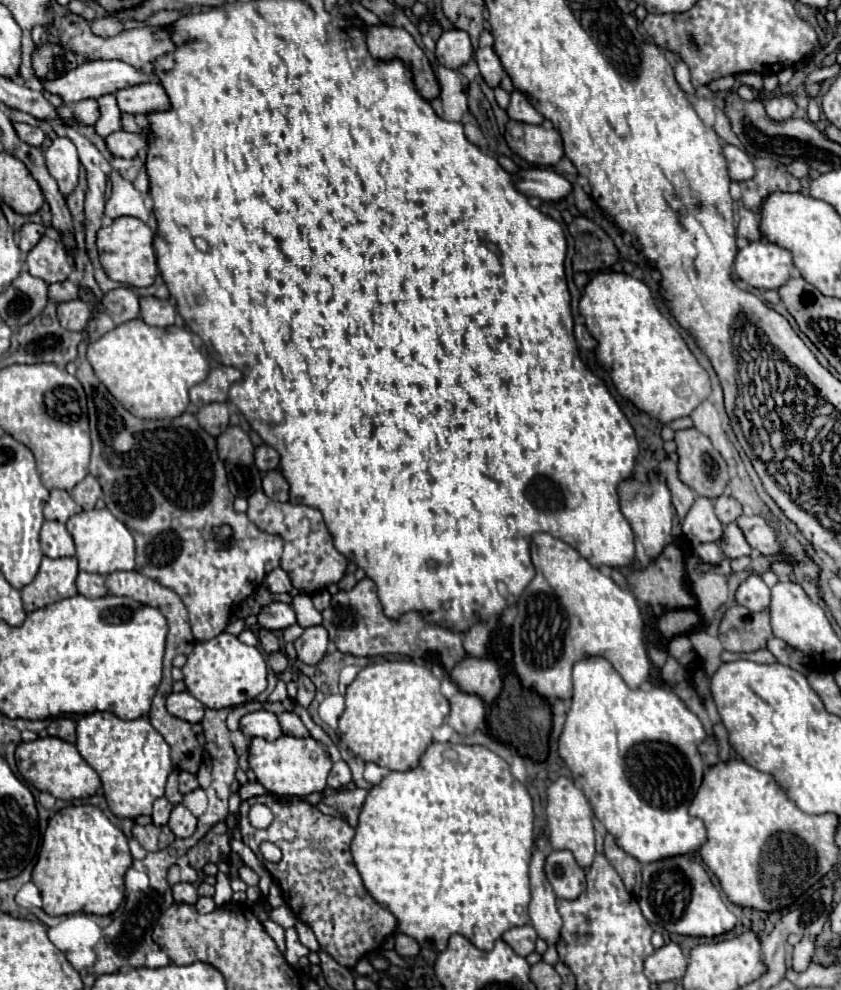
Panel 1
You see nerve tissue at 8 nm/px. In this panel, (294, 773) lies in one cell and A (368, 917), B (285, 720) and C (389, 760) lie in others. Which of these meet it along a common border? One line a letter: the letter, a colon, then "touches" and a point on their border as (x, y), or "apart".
A: touches (294, 796)
B: touches (295, 736)
C: apart

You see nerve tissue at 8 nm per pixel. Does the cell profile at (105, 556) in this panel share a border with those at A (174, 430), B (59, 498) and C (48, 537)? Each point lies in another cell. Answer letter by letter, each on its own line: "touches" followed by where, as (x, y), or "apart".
A: touches (127, 529)
B: touches (74, 515)
C: touches (71, 537)

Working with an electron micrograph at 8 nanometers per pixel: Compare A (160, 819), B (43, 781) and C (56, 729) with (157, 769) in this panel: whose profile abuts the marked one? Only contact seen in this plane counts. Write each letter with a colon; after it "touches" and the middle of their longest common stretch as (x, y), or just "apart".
A: touches (153, 804)
B: touches (90, 766)
C: touches (75, 730)

